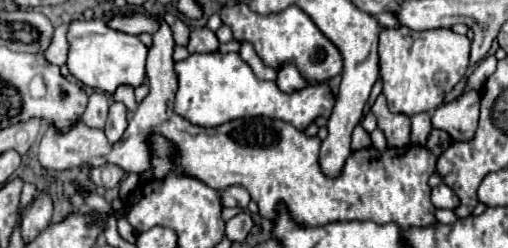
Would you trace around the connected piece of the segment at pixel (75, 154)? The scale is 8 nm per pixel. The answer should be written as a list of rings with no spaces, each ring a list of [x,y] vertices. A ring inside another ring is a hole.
[[[162,20],[158,32],[152,36],[154,44],[148,50],[146,78],[150,94],[140,102],[134,116],[128,120],[124,136],[116,144],[108,144],[102,130],[88,128],[84,122],[76,122],[68,132],[60,134],[48,124],[40,146],[38,160],[48,170],[66,170],[80,164],[102,166],[106,162],[120,166],[128,172],[144,172],[150,168],[148,136],[158,132],[170,138],[180,154],[176,158],[176,170],[190,174],[206,182],[214,190],[228,186],[242,186],[250,192],[252,200],[260,204],[260,216],[272,220],[274,206],[284,202],[298,222],[308,226],[324,226],[330,222],[394,222],[400,230],[426,228],[436,224],[436,208],[430,202],[428,178],[436,172],[436,156],[424,146],[408,144],[404,148],[386,148],[384,152],[374,146],[356,150],[348,156],[340,178],[328,178],[318,162],[320,138],[306,136],[302,130],[288,122],[258,116],[246,120],[232,120],[216,128],[194,126],[182,116],[174,114],[174,94],[178,78],[174,72],[174,40],[172,30]]]

